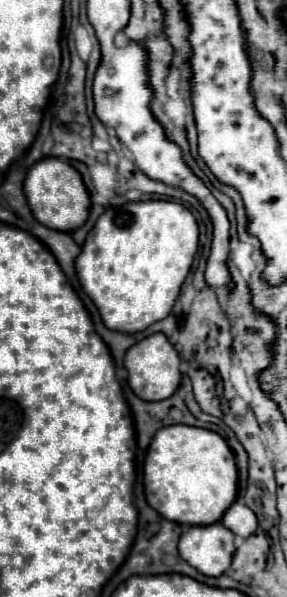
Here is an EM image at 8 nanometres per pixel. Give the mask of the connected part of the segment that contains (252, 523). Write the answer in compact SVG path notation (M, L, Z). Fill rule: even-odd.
M238 501L230 505L230 509L224 513L220 523L226 525L226 529L230 529L238 537L250 537L250 533L254 533L254 529L258 527L258 519L254 511Z

